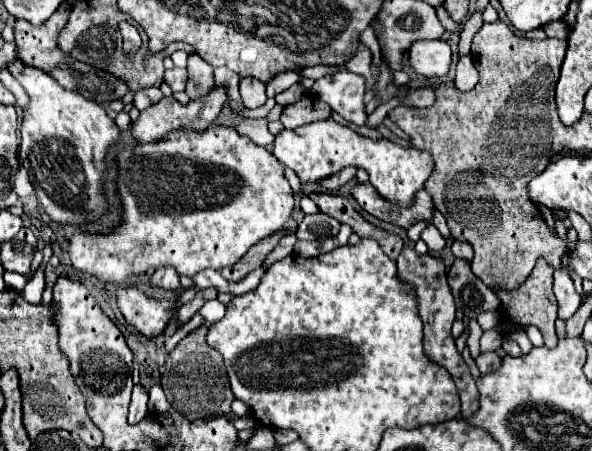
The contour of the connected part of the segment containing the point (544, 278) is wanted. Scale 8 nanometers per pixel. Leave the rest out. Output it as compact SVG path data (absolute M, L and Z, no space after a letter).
M538 259L532 273L528 275L528 279L514 291L502 291L502 289L496 289L494 293L500 297L500 301L506 305L506 319L510 323L514 323L516 327L526 327L526 325L536 325L544 337L544 343L546 347L554 347L558 343L558 337L556 337L556 331L554 331L554 323L556 323L556 311L558 311L558 305L556 305L556 297L552 293L552 273L554 269Z

